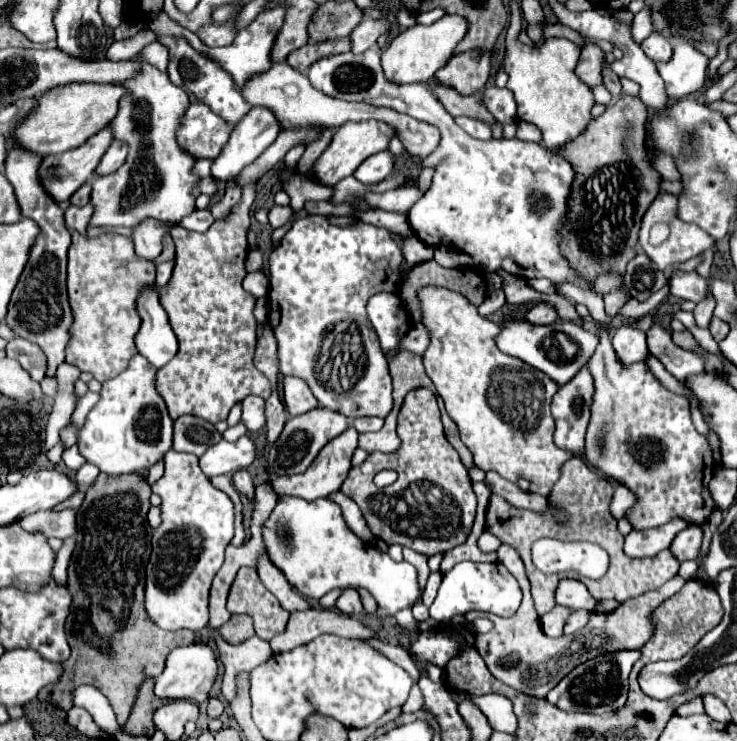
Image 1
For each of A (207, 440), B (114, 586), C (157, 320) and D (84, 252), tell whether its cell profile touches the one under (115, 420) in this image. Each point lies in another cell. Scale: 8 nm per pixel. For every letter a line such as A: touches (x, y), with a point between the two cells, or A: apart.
A: touches (172, 434)
B: touches (122, 473)
C: touches (148, 361)
D: touches (122, 371)

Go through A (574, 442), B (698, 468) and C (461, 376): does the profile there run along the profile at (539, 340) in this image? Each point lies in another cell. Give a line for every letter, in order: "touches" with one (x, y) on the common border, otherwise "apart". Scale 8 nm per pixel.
A: touches (573, 376)
B: touches (594, 349)
C: touches (523, 360)

